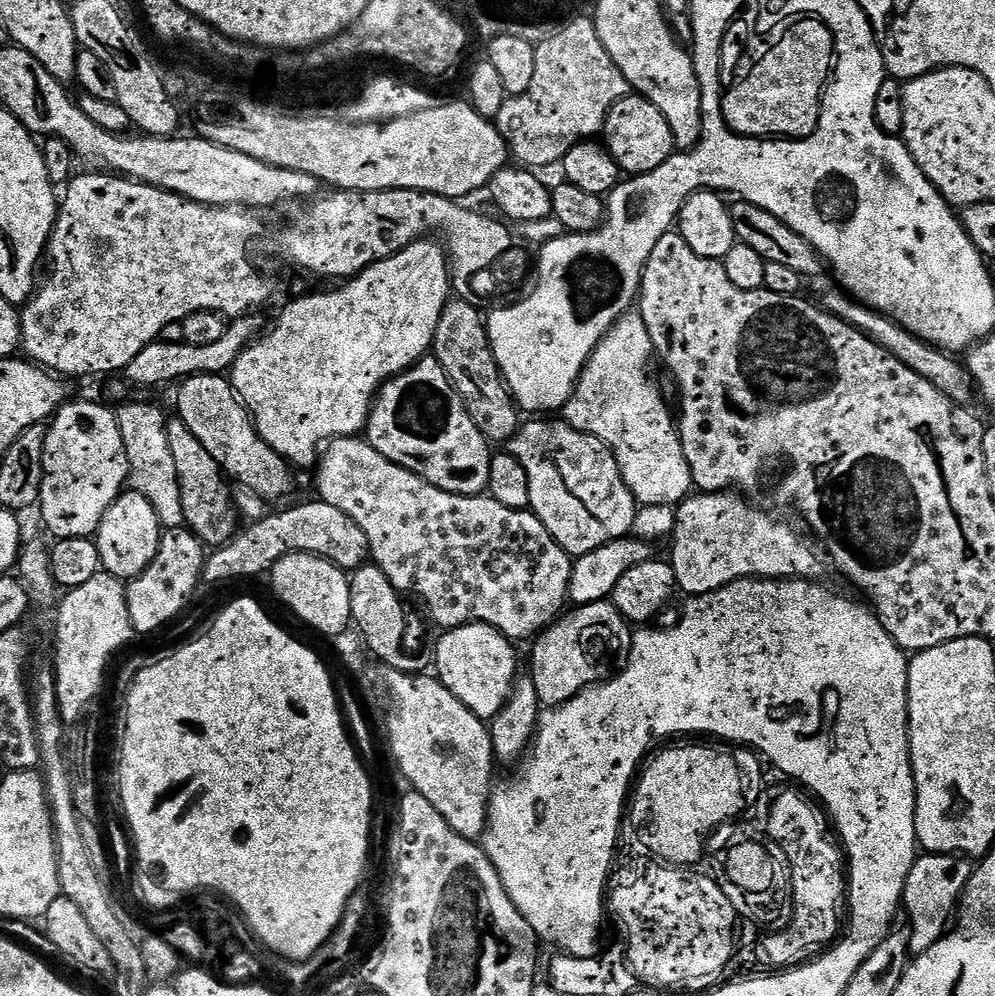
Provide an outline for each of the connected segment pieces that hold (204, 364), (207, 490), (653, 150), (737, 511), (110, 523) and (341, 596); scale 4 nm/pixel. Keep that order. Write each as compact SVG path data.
M249 314L233 319L228 324L226 334L222 334L222 338L218 338L218 342L212 342L210 346L194 346L183 342L177 342L177 344L157 342L146 346L146 350L142 350L142 354L138 354L134 362L124 367L123 379L129 385L137 384L140 388L156 388L159 384L174 383L175 385L177 382L187 380L189 376L227 373L232 364L244 353L245 348L261 335L262 329L260 329L258 317L259 315Z
M172 418L167 421L167 425L170 454L174 454L174 470L178 470L178 486L182 494L182 510L187 527L191 528L205 545L225 545L238 532L238 512L234 507L233 489L228 489L229 481L218 462L187 429L184 421Z
M629 94L612 107L604 123L602 140L621 173L632 172L633 177L645 176L650 170L658 170L658 166L665 164L674 154L670 122L666 122L658 106L639 94Z
M731 491L726 492L710 492L707 494L696 494L693 495L691 498L688 498L684 500L682 504L679 505L679 507L676 508L676 525L674 526L674 530L672 531L671 537L670 537L670 545L672 544L672 556L670 555L670 563L672 565L672 569L674 570L674 578L676 579L676 587L679 589L679 591L682 593L685 592L685 597L691 598L693 596L705 596L706 594L710 594L711 592L714 592L716 590L722 590L724 586L730 586L734 582L738 582L739 580L816 580L817 578L820 578L820 575L824 572L824 564L825 561L822 559L821 553L817 551L815 552L814 549L812 549L813 541L811 539L808 540L800 540L800 536L798 533L795 532L794 529L791 528L788 524L783 524L780 520L775 520L775 515L769 514L767 511L764 510L757 510L749 501L745 500L743 496L739 494L733 494Z
M125 490L119 498L106 510L100 523L100 531L94 539L100 555L100 567L103 571L123 582L140 576L154 562L154 554L158 554L158 546L162 535L162 525L154 506L142 498L142 494Z
M290 552L281 558L270 571L272 588L276 596L297 616L305 620L316 632L335 638L352 624L350 610L350 576L345 569L339 568L320 556L304 552Z

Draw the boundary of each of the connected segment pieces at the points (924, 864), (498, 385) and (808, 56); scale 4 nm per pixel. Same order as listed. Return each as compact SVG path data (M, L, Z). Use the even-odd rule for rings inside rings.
M917 855L906 878L902 901L902 912L908 915L907 927L910 929L908 947L913 953L929 952L944 936L973 871L973 861L962 856Z
M449 299L438 318L431 351L462 398L470 418L474 418L474 426L478 426L478 430L493 445L504 446L516 439L522 427L522 412L504 383L504 376L492 353L492 344L488 341L485 317L480 317L480 312L481 309L470 302Z
M805 15L800 19L800 26L796 26L796 28L792 28L792 32L790 32L790 28L788 28L788 36L786 36L786 40L782 40L780 42L780 46L754 70L754 74L750 76L750 80L748 82L744 82L740 88L736 88L734 92L732 92L732 96L728 98L728 102L726 102L726 110L722 110L721 120L717 122L716 127L722 129L724 132L729 132L734 138L739 138L741 140L752 140L755 139L758 142L782 142L786 138L796 138L801 134L807 134L809 132L813 132L816 128L816 123L818 122L818 118L820 117L820 102L824 99L824 89L830 79L830 73L834 67L834 41L832 38L832 32L829 28L822 23L821 20L816 19L814 16Z

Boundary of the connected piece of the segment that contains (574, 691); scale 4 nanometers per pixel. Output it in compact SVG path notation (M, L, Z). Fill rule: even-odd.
M608 600L581 604L571 610L572 613L569 611L561 615L552 627L544 629L542 635L535 641L536 653L532 656L530 675L534 682L534 690L538 690L541 705L548 710L562 707L594 684L603 684L605 680L619 672L632 655L633 629Z

